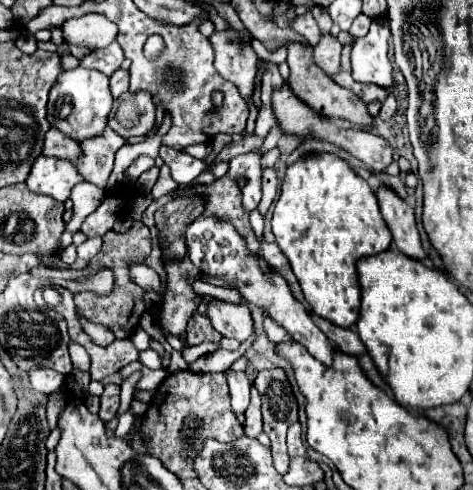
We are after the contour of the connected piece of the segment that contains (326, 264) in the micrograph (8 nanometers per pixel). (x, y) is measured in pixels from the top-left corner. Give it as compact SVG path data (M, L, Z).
M332 153L308 155L288 167L280 199L274 207L272 231L280 251L288 257L298 277L312 313L342 329L352 327L360 315L358 259L390 249L392 237L400 253L416 261L426 259L416 229L414 209L388 187L380 187L374 195L368 183L358 177L346 161Z

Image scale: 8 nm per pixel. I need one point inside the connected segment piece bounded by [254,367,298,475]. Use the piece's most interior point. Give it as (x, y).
(279, 406)

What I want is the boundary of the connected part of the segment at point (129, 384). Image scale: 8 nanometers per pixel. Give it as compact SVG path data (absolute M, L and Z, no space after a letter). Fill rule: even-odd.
M138 373L136 375L130 375L130 379L124 381L124 385L120 387L122 393L120 393L120 409L118 409L118 415L122 415L122 413L128 411L130 403L132 403L132 395L134 395L134 383L138 381L138 377L140 377Z

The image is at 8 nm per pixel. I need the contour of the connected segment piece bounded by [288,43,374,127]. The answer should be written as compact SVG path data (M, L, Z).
M292 43L292 47L288 47L288 65L290 65L290 79L288 79L290 89L304 103L308 103L314 111L318 111L320 115L326 115L326 117L346 119L352 125L360 125L360 127L372 127L374 125L374 119L368 113L366 103L356 93L336 85L324 71L320 71L320 67L312 59L312 47L304 47L300 43Z

